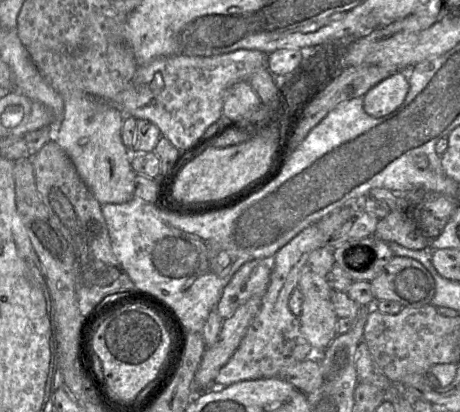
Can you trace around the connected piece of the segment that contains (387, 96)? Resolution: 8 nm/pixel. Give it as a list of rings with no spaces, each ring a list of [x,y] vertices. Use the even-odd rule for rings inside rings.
[[[397,71],[371,87],[363,98],[363,109],[371,117],[381,118],[397,110],[409,91],[409,81]]]

